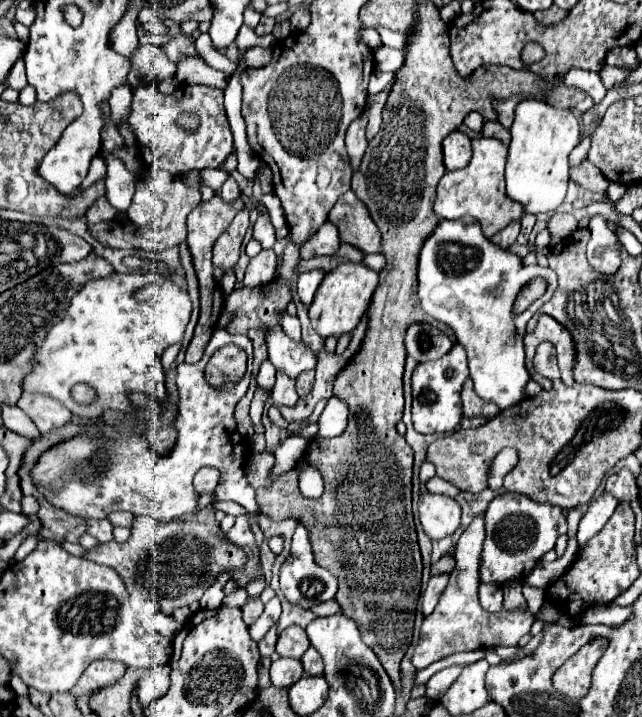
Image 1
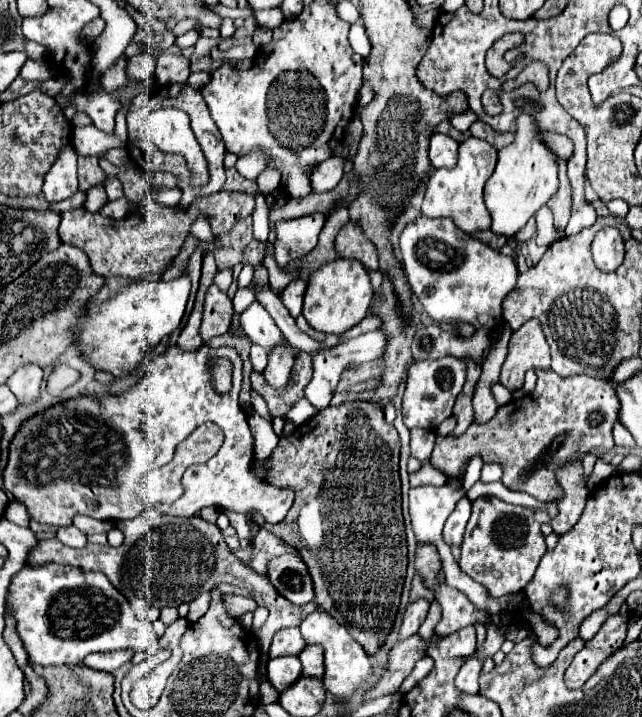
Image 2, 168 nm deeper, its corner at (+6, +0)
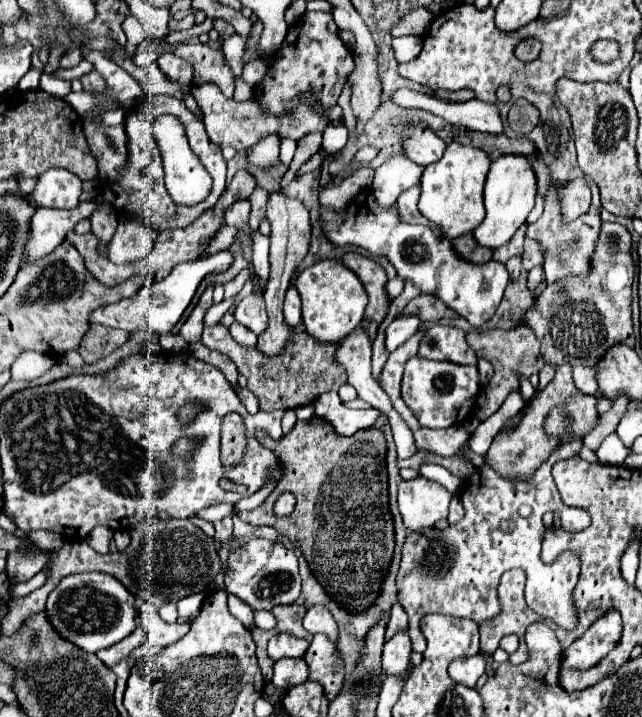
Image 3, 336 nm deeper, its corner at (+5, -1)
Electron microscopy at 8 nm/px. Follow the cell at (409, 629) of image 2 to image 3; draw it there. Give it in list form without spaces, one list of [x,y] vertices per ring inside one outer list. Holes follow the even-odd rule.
[[[401,629],[383,645],[383,669],[387,669],[387,675],[403,675],[409,663],[409,655],[411,655],[409,629]]]

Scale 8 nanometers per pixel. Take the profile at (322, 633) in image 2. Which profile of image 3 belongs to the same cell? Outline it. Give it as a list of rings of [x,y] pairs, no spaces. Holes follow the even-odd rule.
[[[313,605],[313,607],[307,609],[307,613],[303,617],[303,627],[309,633],[323,633],[323,635],[327,635],[333,643],[339,641],[337,623],[335,623],[333,615],[329,613],[329,609],[323,607],[323,605]]]

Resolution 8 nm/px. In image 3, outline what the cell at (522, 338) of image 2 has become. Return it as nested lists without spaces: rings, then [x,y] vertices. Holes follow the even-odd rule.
[[[519,325],[509,331],[503,331],[503,329],[471,331],[471,333],[467,333],[467,343],[475,349],[477,357],[487,359],[495,369],[491,383],[485,389],[481,389],[481,393],[477,397],[477,415],[481,421],[485,421],[489,415],[493,415],[499,409],[499,405],[507,399],[509,393],[519,389],[521,377],[531,377],[533,373],[539,373],[547,365],[547,361],[543,359],[541,351],[539,351],[539,341],[537,341],[535,333],[531,333],[531,329],[525,325]]]

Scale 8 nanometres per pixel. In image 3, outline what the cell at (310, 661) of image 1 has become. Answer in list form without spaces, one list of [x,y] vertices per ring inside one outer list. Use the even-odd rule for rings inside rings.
[[[315,635],[305,653],[305,661],[309,665],[309,679],[321,683],[327,699],[333,701],[343,687],[343,661],[337,647],[327,641],[327,635]]]

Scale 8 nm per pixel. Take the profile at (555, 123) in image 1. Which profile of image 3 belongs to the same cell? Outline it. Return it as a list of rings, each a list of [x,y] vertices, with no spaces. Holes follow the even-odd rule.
[[[501,155],[499,159],[495,159],[485,183],[487,215],[483,223],[473,231],[479,245],[497,249],[503,243],[507,243],[535,207],[535,197],[537,197],[537,175],[525,155]]]

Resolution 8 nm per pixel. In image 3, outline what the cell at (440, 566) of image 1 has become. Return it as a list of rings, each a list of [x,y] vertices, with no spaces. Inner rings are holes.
[[[395,603],[391,609],[391,617],[387,623],[387,631],[385,631],[385,639],[391,639],[393,633],[397,633],[399,629],[407,627],[407,611],[403,609],[401,603]]]

